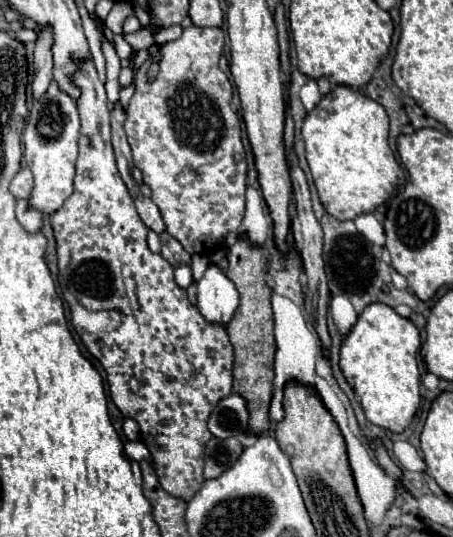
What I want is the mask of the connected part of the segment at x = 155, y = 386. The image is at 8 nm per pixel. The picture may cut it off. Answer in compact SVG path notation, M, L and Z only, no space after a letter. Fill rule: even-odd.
M85 62L81 66L81 70L75 74L75 84L81 88L81 98L77 100L77 108L79 108L79 116L81 116L81 138L79 138L79 158L77 158L77 170L75 170L75 190L73 194L65 200L65 204L55 212L51 214L51 226L53 226L53 236L55 236L55 242L57 242L57 266L59 266L59 286L61 286L61 292L63 292L63 298L69 304L69 310L71 310L71 324L75 328L75 332L79 334L81 342L85 344L85 348L89 350L89 354L93 358L97 358L107 374L107 382L109 382L109 394L111 394L111 400L113 404L121 410L121 414L125 418L133 418L139 428L141 428L141 442L149 448L151 452L151 458L153 458L153 466L155 466L155 472L159 476L159 482L161 486L171 494L171 496L181 496L183 500L191 500L193 494L201 488L203 484L203 450L205 450L205 444L209 442L211 438L211 432L207 430L207 420L209 420L209 414L211 410L217 406L219 400L227 398L231 394L231 384L233 384L233 346L229 342L229 336L227 336L227 330L219 324L209 324L195 306L191 306L191 302L187 300L187 292L183 288L179 288L173 280L173 268L167 260L163 260L159 254L153 254L149 248L147 248L147 228L143 224L143 220L139 218L137 214L137 208L133 204L133 198L129 196L119 172L117 172L117 166L115 166L115 156L113 156L113 148L111 148L111 140L109 140L109 108L107 108L107 94L105 94L105 88L103 88L103 82L99 80L97 76L97 70L93 66L93 62ZM193 370L199 370L207 382L201 386L201 388L193 388L189 384L189 378L191 378L191 372Z

